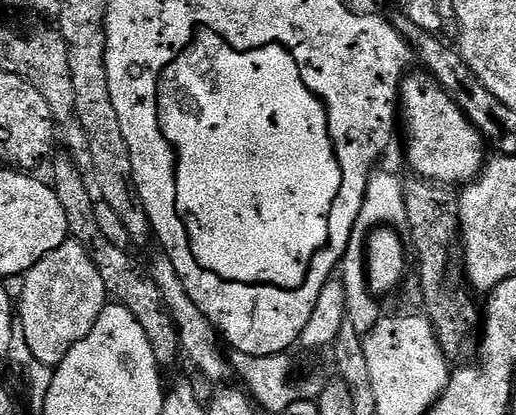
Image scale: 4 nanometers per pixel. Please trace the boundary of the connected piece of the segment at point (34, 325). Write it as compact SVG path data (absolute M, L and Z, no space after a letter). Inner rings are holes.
M65 240L58 250L46 254L36 265L23 273L24 285L18 300L18 321L25 331L26 344L38 362L55 366L94 326L98 314L108 300L102 286L102 274L88 257L88 251L75 240Z

